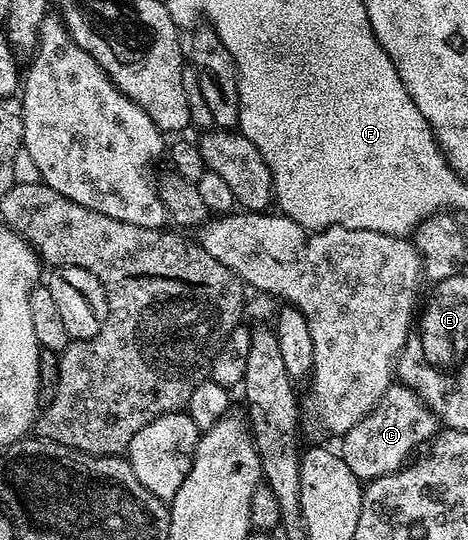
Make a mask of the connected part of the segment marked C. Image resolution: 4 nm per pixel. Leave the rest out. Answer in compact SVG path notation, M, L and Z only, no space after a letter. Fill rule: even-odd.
M393 384L380 397L376 407L342 436L341 442L344 443L338 446L338 453L356 478L381 478L401 470L421 447L436 437L437 433L438 419L427 404L409 386Z

